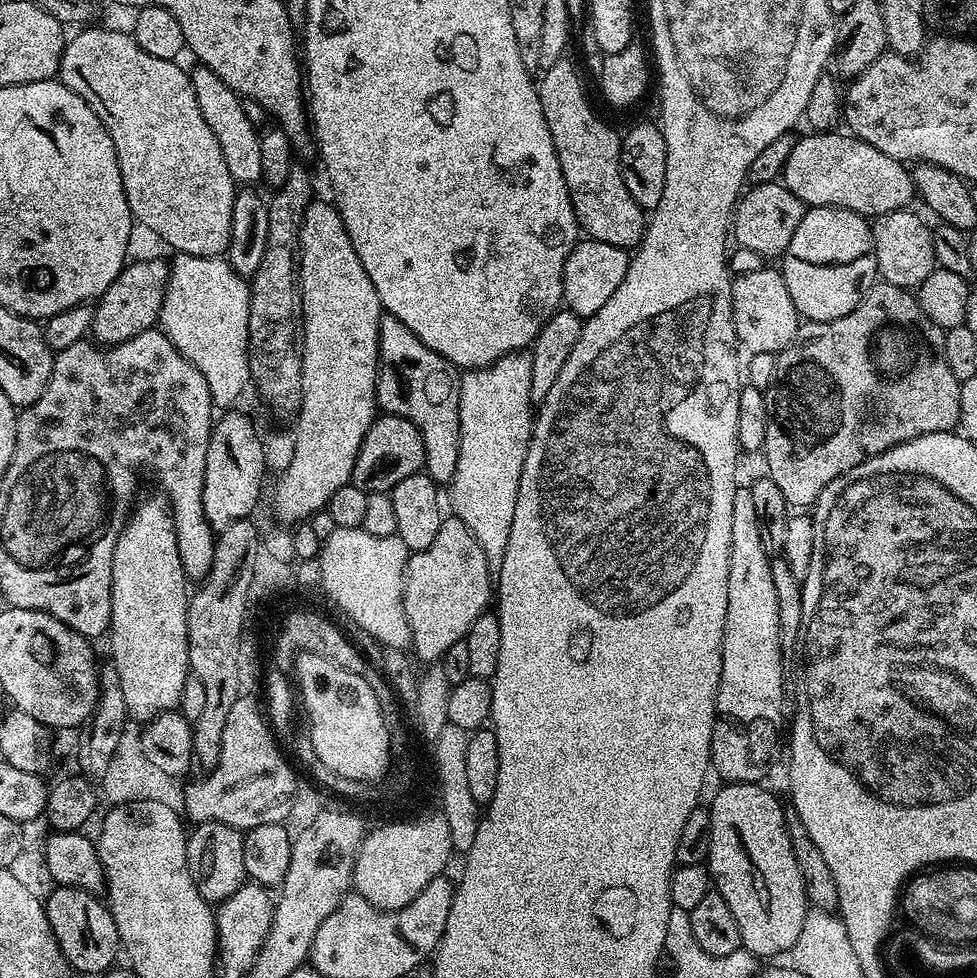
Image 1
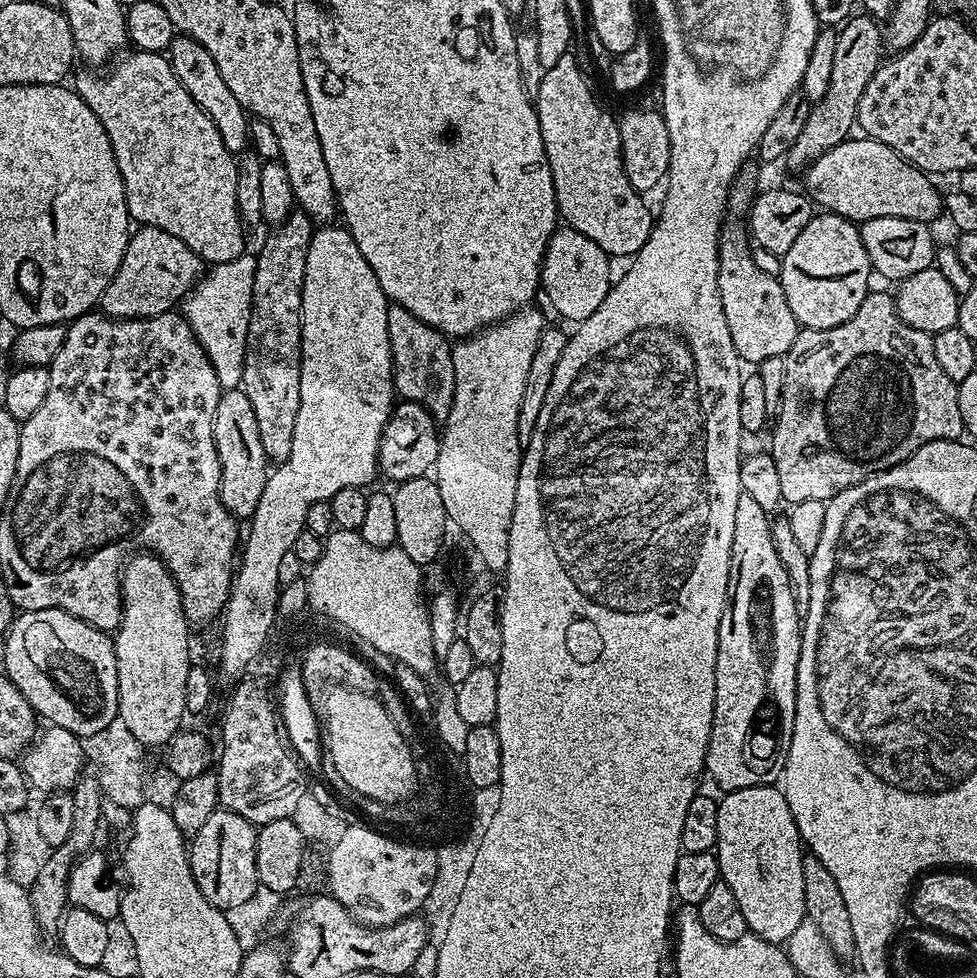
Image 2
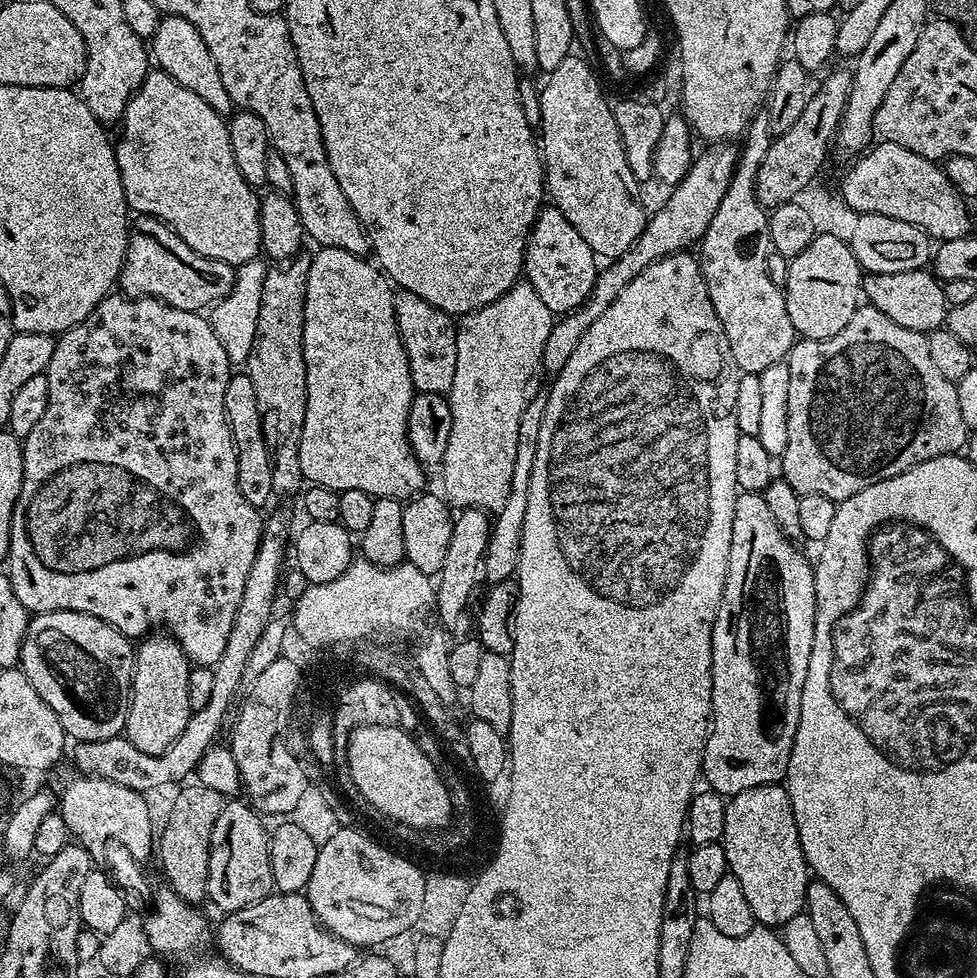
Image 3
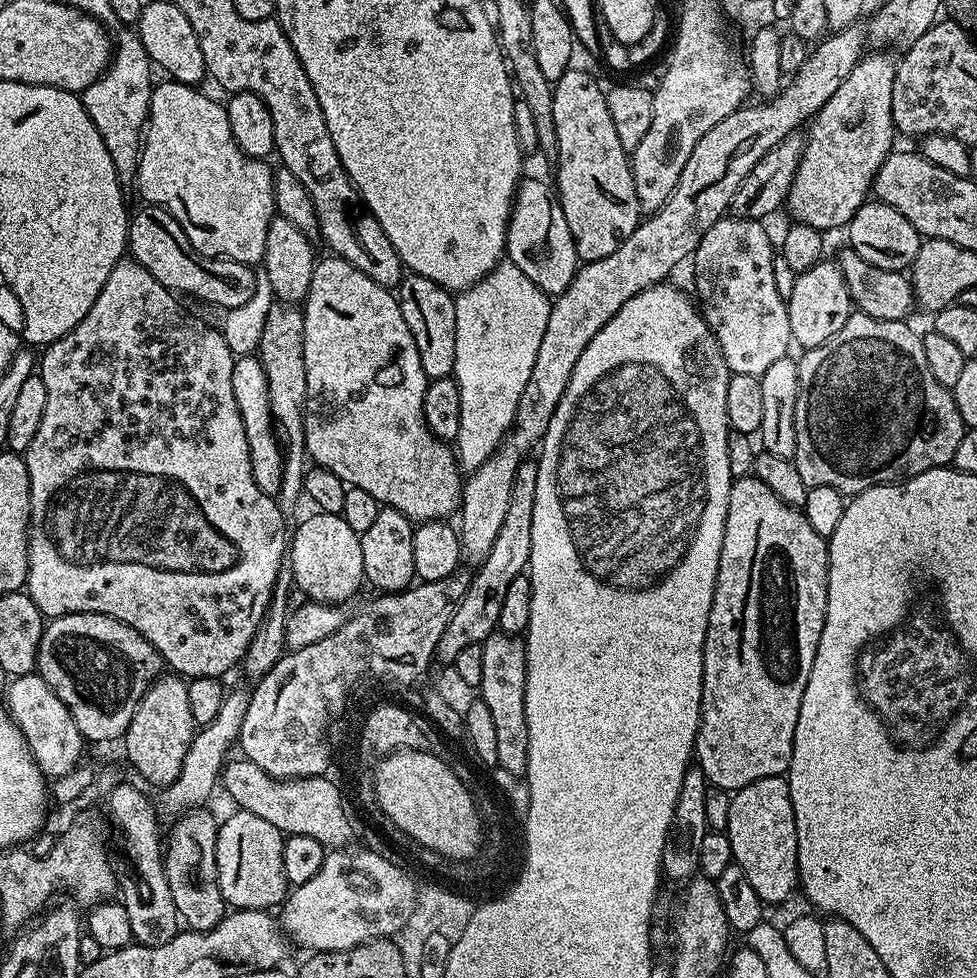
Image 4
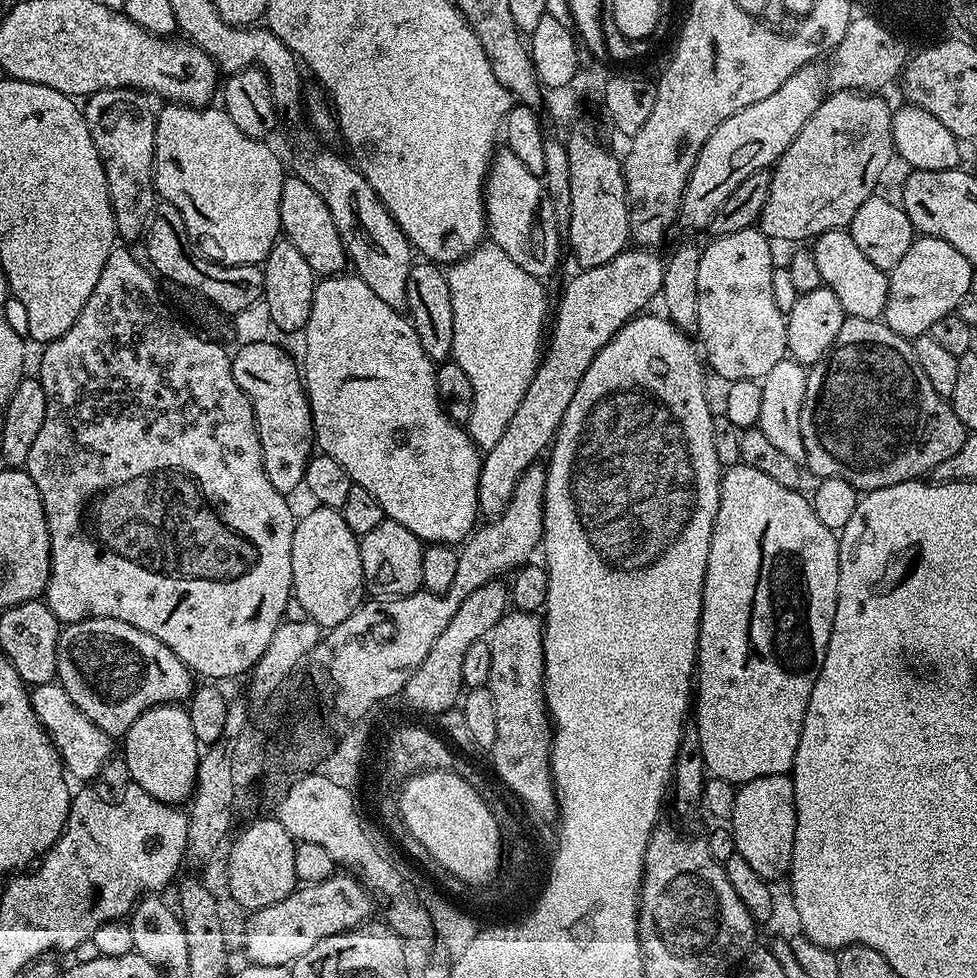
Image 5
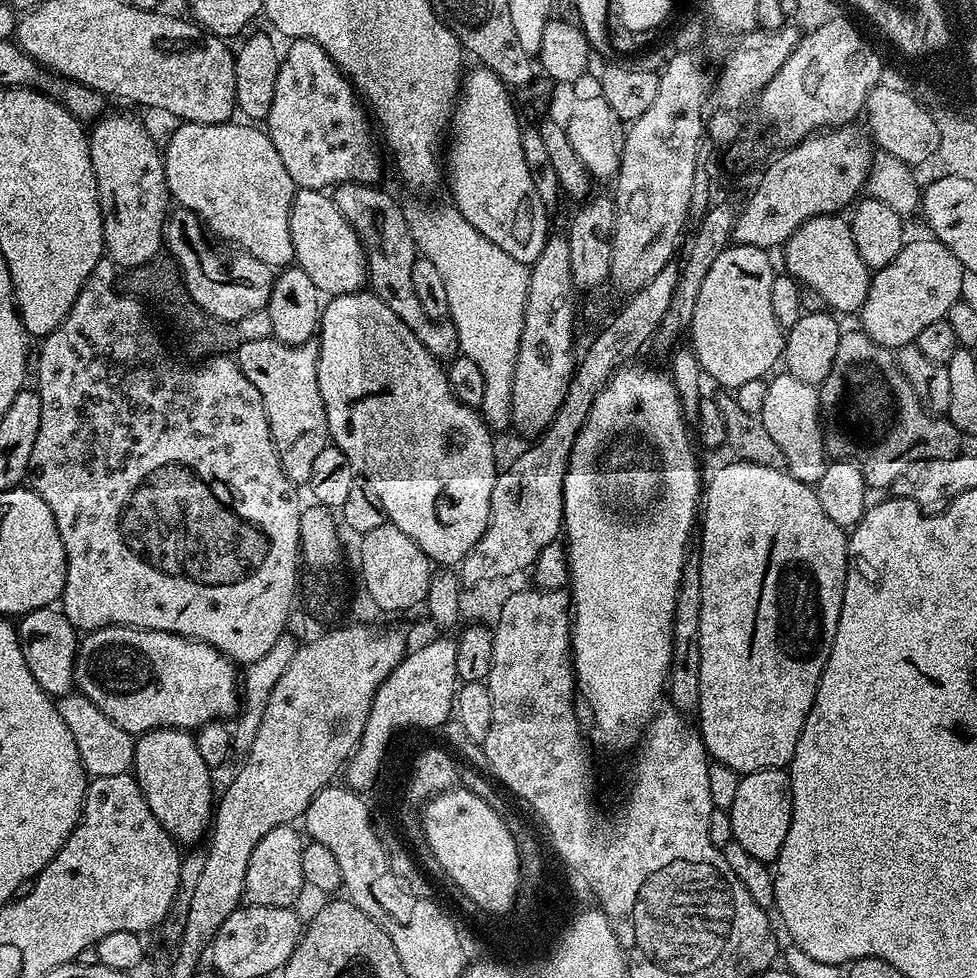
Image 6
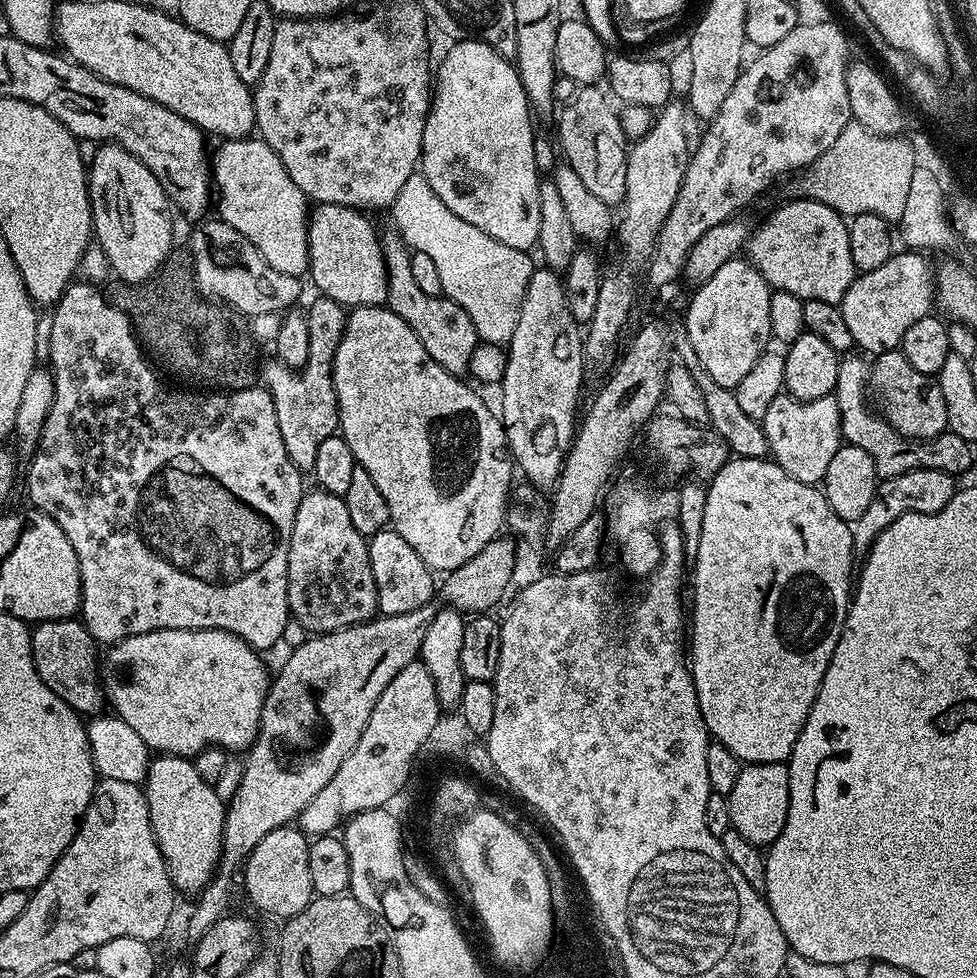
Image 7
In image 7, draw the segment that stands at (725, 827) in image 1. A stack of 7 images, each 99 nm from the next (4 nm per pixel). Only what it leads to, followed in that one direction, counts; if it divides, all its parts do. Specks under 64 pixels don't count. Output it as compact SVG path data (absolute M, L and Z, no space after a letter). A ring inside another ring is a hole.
M787 763L744 764L738 774L734 790L730 790L728 809L732 828L746 838L746 842L757 846L774 843L786 826L790 810L790 778Z

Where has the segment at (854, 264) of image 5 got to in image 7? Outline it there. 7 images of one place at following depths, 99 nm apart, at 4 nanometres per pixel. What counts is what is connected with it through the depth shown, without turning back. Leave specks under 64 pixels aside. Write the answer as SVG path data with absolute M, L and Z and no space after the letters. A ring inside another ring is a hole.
M803 198L804 200L792 200L781 208L776 208L764 224L751 229L746 245L746 259L760 273L768 283L768 287L786 294L794 294L798 299L817 300L818 302L830 302L839 305L841 298L850 290L850 286L857 278L854 258L850 258L850 238L848 237L848 224L845 217L834 211L829 204L820 200Z

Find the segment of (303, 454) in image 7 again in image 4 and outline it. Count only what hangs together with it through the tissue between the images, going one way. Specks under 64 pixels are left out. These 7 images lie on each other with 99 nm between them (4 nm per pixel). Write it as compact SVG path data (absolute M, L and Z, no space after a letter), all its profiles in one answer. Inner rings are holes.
M255 355L242 356L236 360L232 371L232 389L234 402L238 402L238 414L242 414L242 426L246 428L246 446L250 446L250 470L254 474L254 482L258 482L258 490L273 498L279 497L284 456L272 432L272 411L264 367Z

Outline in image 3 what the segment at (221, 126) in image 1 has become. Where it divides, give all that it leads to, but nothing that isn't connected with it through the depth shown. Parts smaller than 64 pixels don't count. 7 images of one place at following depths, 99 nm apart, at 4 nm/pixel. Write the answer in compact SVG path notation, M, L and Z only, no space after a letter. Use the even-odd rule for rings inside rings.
M164 16L154 30L150 41L150 56L155 67L161 72L170 74L178 86L186 86L206 102L220 116L225 118L232 115L234 105L230 94L226 94L226 85L222 82L222 74L218 74L218 62L214 62L214 54L206 50L206 42L202 42L202 34L186 22L186 18L177 16Z

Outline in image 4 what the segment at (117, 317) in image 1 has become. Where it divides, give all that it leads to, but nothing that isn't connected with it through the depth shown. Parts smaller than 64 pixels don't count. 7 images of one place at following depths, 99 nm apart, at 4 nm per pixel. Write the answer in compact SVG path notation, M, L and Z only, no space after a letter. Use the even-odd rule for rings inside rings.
M144 206L141 209L137 216L135 213L128 221L127 251L131 259L154 274L162 286L174 294L185 292L188 296L197 296L197 301L217 304L226 310L242 306L252 297L257 273L249 265L227 258L203 256L166 209L155 206Z

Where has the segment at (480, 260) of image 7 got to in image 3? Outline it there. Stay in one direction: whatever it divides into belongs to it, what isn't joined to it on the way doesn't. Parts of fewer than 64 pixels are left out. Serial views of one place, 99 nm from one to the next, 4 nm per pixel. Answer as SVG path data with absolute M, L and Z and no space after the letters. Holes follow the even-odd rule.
M518 282L502 298L482 306L476 312L459 317L456 325L458 367L454 369L454 386L447 393L452 421L450 442L446 442L443 495L453 509L478 508L485 514L499 512L506 494L510 494L510 478L514 478L514 454L518 450L518 418L529 395L528 383L536 368L541 367L542 350L554 323L554 313L526 282Z

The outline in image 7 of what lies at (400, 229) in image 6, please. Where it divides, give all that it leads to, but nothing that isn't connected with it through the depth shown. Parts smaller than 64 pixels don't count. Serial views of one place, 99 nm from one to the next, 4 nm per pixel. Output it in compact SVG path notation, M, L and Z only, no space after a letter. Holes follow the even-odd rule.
M388 230L386 234L384 232L380 244L388 275L386 306L391 312L398 314L398 318L402 318L402 322L406 322L406 326L410 326L414 334L418 334L418 342L426 346L426 354L430 354L430 358L434 358L434 362L438 362L442 370L446 370L451 376L467 377L470 354L474 354L474 346L478 343L470 314L466 314L462 306L458 306L443 294L431 296L418 290L414 283L414 274L410 274L412 252L395 230Z

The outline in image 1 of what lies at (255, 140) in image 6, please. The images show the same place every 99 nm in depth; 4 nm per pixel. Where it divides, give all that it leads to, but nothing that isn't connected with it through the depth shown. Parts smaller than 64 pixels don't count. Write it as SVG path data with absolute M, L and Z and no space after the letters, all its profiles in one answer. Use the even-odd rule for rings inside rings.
M96 27L77 31L80 33L65 43L58 79L88 103L90 110L98 114L102 126L106 126L114 142L133 221L161 236L173 248L173 253L223 257L230 242L230 218L238 185L226 166L226 158L222 158L214 130L206 126L206 118L202 118L202 110L198 110L191 75L183 72L176 60L146 54L127 31L107 32Z

